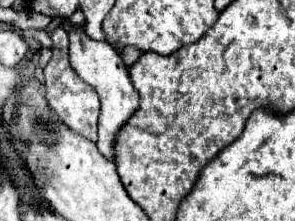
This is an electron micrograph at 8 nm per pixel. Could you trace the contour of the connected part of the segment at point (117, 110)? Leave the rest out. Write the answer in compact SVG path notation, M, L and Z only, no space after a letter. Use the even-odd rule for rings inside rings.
M63 22L61 26L65 26L65 30L69 32L69 58L71 58L71 66L73 70L95 88L95 92L99 94L101 100L101 114L99 114L99 140L97 140L97 148L99 152L107 158L113 160L113 140L117 136L117 132L123 128L123 124L135 114L135 110L139 108L139 94L131 82L129 70L125 66L125 62L121 60L121 56L117 54L117 50L107 44L107 42L97 42L91 40L85 30L81 26L71 26L67 22Z

